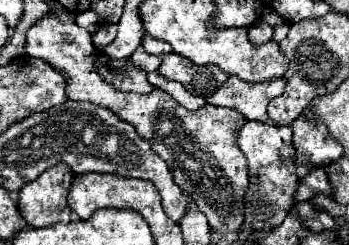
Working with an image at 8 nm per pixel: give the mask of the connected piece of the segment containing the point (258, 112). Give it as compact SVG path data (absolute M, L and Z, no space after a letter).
M229 77L227 83L207 97L207 103L217 107L237 109L249 121L269 121L267 105L279 97L285 89L285 79L273 79L271 83L245 83L237 77Z

